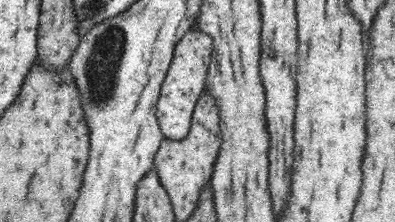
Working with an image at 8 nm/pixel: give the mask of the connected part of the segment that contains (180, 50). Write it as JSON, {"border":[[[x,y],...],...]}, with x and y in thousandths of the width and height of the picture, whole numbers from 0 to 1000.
{"border":[[[499,122],[484,126],[471,162],[451,185],[441,257],[408,383],[397,464],[397,550],[420,626],[435,635],[471,626],[471,608],[481,590],[496,464],[501,464],[501,446],[519,401],[519,356],[524,351],[537,225],[537,171],[522,162],[522,149]]]}

